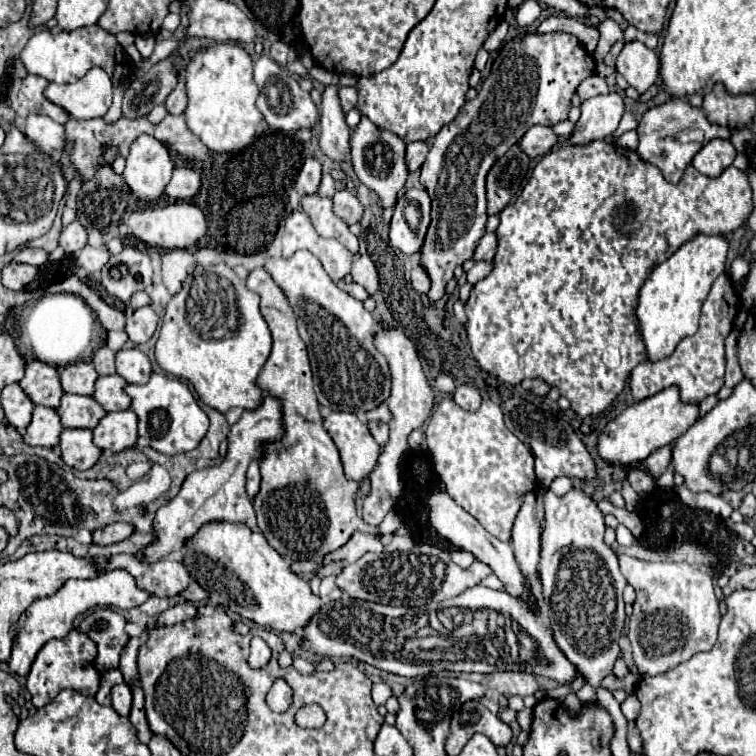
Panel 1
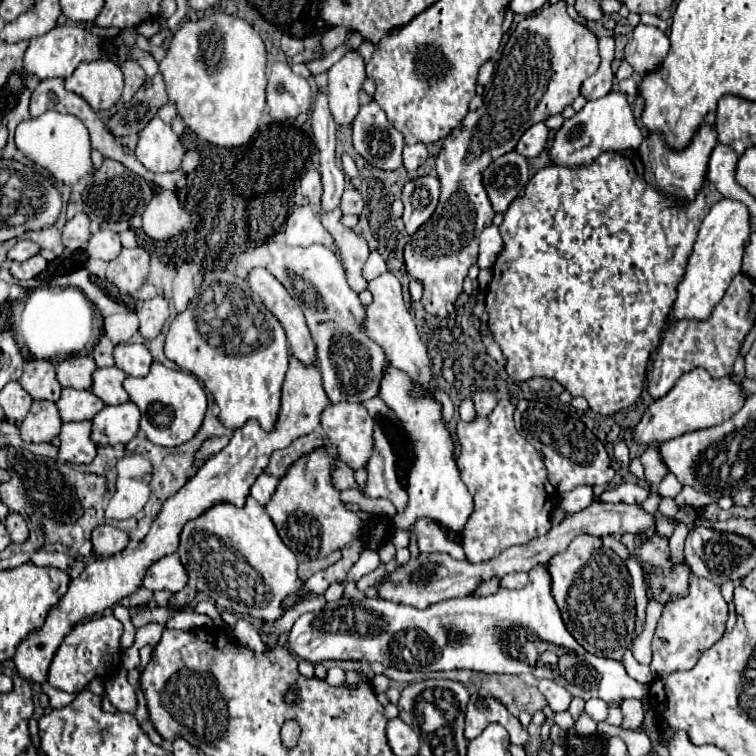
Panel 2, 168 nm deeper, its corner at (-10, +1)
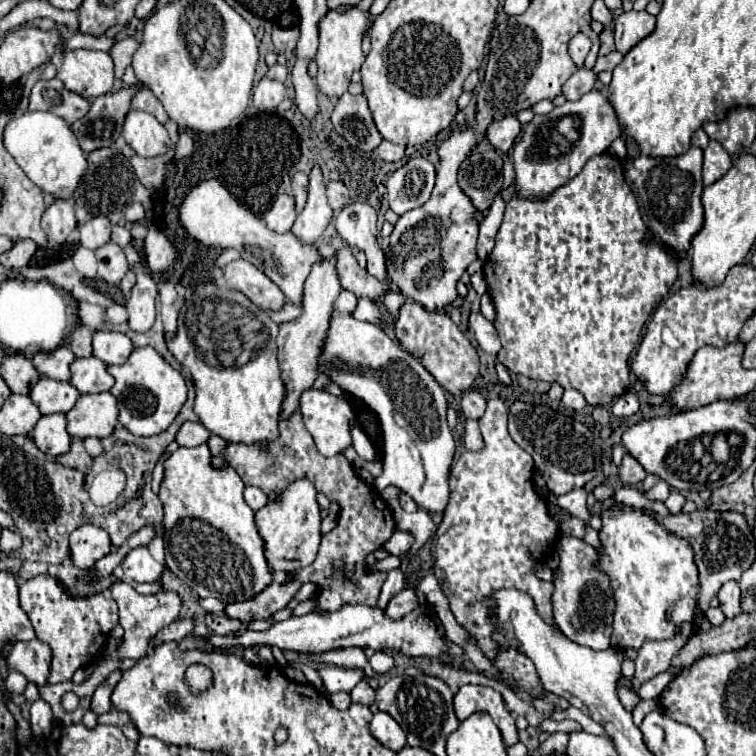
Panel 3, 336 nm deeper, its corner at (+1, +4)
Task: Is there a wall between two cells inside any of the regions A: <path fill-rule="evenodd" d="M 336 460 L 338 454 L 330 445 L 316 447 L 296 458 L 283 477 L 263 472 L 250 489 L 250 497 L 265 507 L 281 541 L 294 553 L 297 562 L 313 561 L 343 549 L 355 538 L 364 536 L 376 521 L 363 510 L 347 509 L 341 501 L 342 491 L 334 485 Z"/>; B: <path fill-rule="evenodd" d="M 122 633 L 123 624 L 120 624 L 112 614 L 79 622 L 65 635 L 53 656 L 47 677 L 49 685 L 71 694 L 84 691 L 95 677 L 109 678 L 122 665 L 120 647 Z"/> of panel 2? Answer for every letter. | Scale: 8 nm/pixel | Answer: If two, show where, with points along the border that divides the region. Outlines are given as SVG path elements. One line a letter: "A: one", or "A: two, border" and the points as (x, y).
A: two, border (279, 478), (270, 499), (263, 505)
B: one

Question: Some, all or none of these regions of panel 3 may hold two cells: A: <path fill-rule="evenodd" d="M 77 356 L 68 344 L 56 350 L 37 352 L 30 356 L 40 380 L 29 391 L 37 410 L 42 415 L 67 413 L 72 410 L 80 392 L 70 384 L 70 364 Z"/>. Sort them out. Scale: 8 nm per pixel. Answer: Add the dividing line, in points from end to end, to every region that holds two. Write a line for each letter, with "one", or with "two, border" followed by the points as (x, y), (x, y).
A: two, border (41, 377), (47, 376), (60, 381), (69, 381)

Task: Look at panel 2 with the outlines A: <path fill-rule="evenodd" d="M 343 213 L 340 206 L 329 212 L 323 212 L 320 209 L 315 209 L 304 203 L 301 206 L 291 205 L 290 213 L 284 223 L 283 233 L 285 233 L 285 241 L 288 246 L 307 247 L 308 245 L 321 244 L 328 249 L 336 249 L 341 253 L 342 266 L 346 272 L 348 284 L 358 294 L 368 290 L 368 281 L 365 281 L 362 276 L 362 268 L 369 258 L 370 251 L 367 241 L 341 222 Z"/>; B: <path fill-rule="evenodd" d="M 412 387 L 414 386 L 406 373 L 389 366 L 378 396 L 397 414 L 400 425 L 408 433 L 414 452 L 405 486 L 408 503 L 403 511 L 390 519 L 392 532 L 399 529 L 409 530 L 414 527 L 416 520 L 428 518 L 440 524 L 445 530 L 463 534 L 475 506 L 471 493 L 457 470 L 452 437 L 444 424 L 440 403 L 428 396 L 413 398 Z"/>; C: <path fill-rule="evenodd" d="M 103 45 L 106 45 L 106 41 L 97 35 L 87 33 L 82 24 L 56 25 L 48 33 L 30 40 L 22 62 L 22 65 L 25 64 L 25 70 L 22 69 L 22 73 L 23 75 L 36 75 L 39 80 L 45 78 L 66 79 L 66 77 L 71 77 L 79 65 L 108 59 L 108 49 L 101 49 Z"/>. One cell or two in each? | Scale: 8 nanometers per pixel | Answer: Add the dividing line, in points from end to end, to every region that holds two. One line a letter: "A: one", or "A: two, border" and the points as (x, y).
A: two, border (317, 209), (318, 219), (334, 240), (335, 248)
B: one
C: one

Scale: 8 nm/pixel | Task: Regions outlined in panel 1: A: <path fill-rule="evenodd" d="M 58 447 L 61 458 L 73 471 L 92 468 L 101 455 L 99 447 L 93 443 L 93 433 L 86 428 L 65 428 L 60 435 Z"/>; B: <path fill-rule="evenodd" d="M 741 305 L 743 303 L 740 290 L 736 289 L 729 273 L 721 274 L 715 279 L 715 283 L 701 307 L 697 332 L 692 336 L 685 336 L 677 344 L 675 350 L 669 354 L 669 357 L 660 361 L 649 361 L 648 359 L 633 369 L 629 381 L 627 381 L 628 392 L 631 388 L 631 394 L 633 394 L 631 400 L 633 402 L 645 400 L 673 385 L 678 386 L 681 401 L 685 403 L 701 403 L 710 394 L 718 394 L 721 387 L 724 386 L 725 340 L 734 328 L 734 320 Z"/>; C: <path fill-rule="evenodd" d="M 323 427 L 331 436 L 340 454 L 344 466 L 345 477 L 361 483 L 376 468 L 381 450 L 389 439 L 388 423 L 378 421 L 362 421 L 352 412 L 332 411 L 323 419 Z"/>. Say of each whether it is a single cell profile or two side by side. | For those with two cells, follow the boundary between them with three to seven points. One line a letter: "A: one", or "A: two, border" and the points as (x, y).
A: one
B: one
C: two, border (367, 422), (370, 434), (381, 449)

